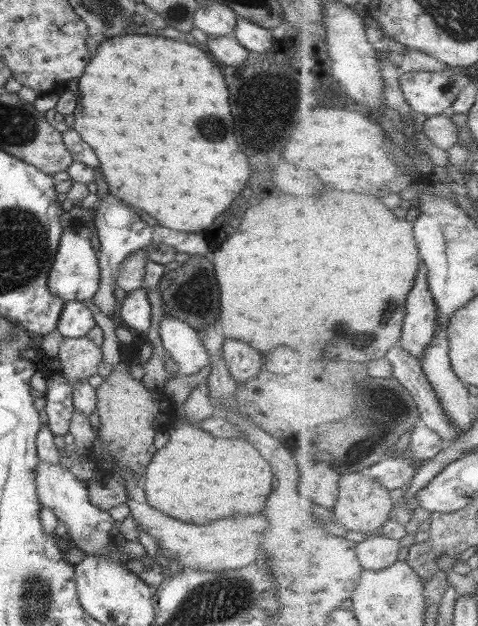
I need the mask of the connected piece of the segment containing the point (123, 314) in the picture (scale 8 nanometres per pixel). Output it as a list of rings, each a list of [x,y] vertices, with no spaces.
[[[143,287],[126,292],[124,300],[119,303],[119,317],[123,319],[123,323],[129,327],[130,331],[135,331],[135,334],[146,334],[148,332],[150,327],[150,305]]]

